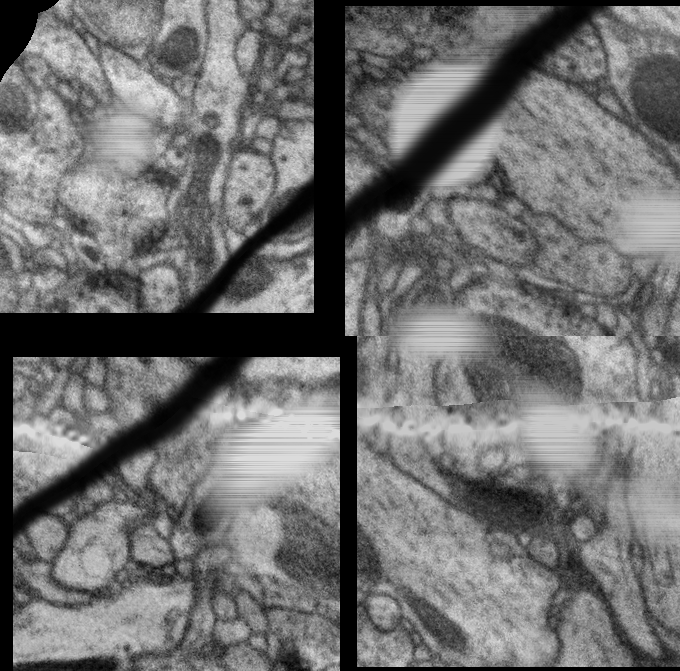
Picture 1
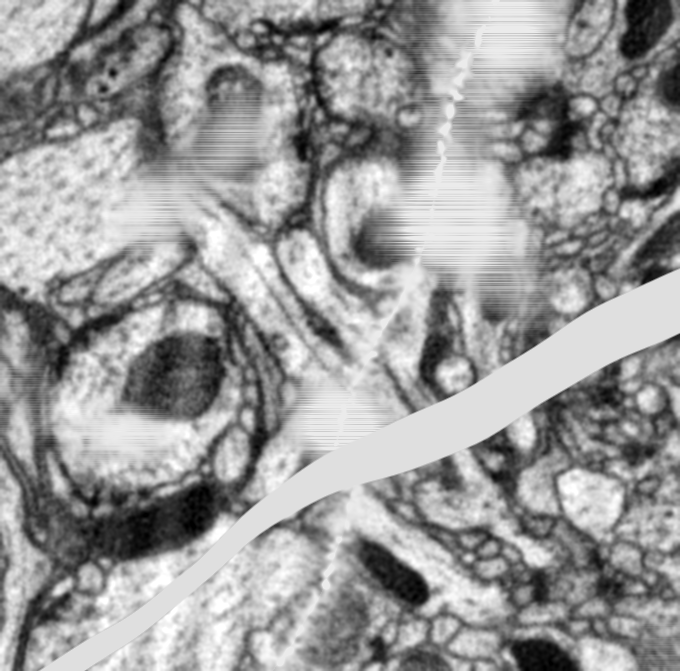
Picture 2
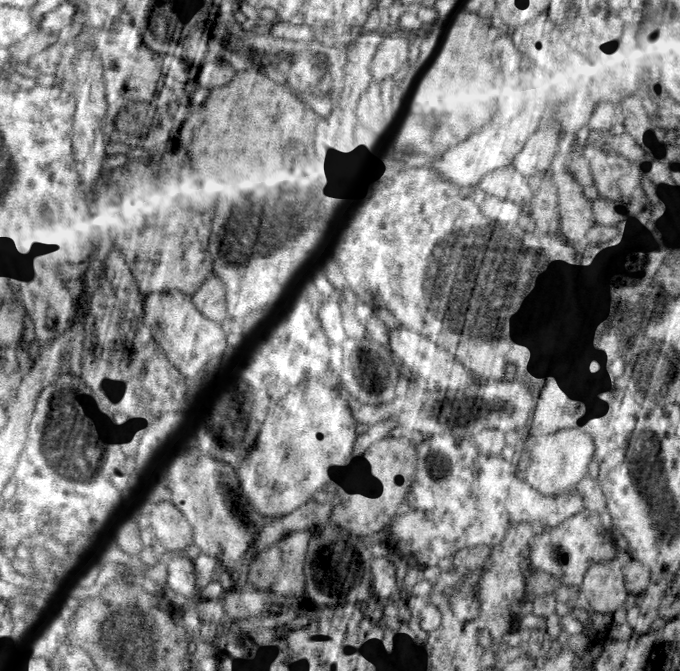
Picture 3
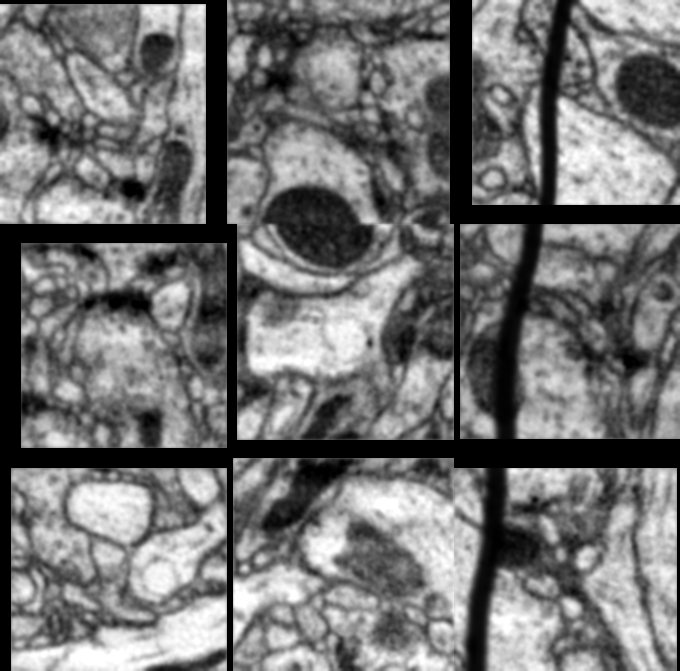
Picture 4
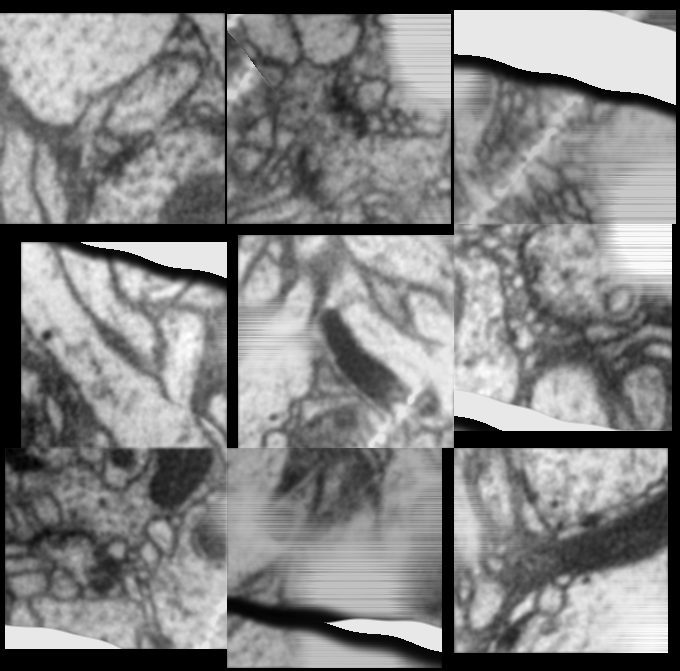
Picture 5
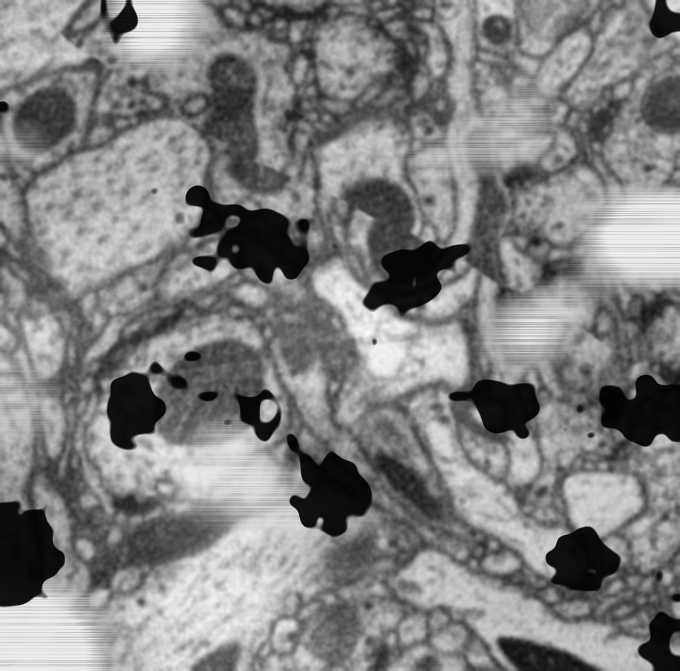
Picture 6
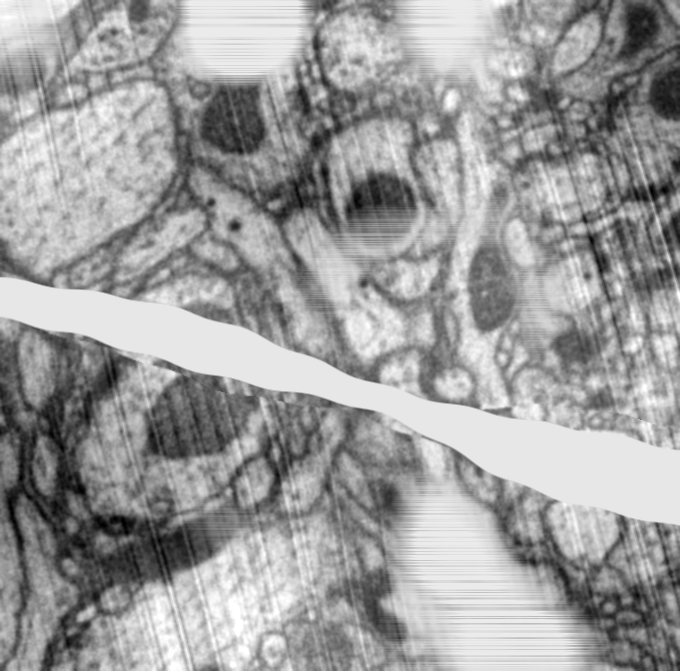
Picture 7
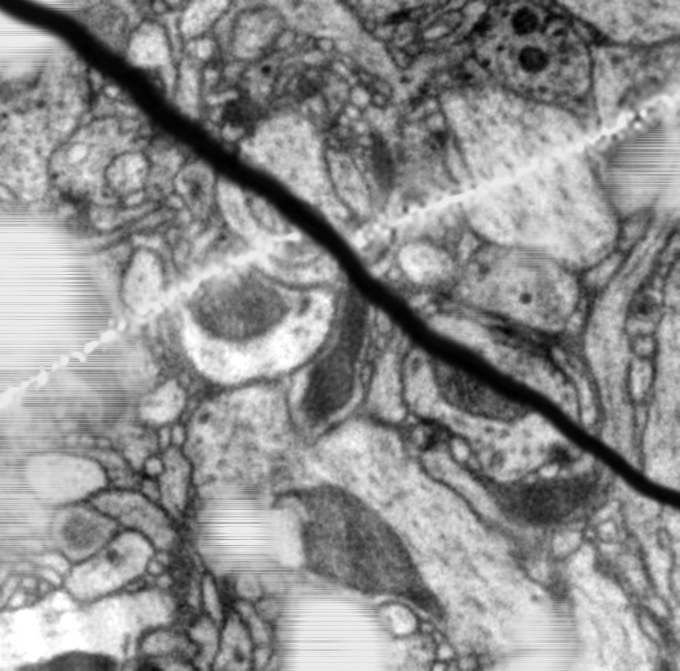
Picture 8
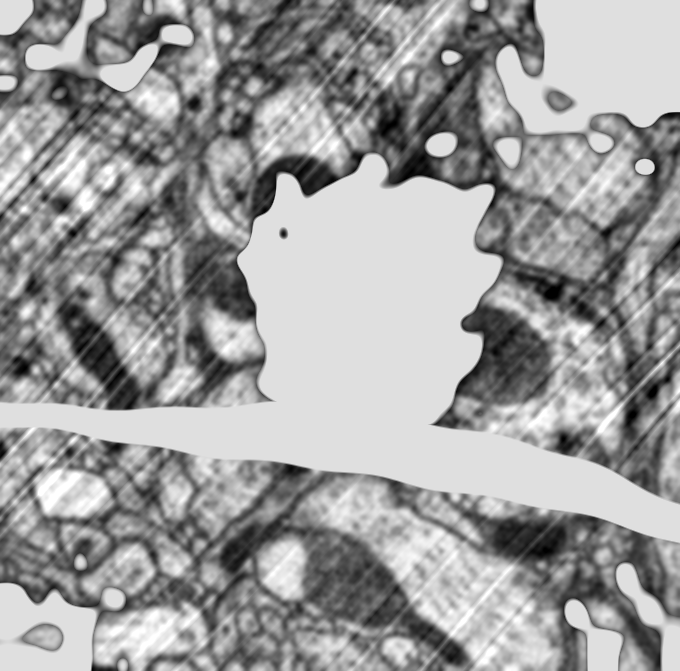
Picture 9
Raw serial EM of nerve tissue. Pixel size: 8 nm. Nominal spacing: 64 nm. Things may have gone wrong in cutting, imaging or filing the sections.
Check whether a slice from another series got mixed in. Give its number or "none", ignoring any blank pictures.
3

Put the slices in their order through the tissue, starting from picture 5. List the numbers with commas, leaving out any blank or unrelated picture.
5, 2, 7, 6, 4, 1, 9, 8

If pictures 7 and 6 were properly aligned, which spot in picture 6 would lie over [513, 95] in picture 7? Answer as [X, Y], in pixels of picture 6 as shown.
[506, 105]

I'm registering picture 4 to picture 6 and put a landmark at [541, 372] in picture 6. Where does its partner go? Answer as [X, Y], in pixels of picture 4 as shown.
[185, 380]

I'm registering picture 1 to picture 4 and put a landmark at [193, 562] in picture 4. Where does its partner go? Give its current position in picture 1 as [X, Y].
[129, 542]

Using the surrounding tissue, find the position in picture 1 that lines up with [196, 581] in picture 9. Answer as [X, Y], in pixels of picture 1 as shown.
[166, 563]

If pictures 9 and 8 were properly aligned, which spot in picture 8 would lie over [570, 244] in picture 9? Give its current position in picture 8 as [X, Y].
[541, 293]

